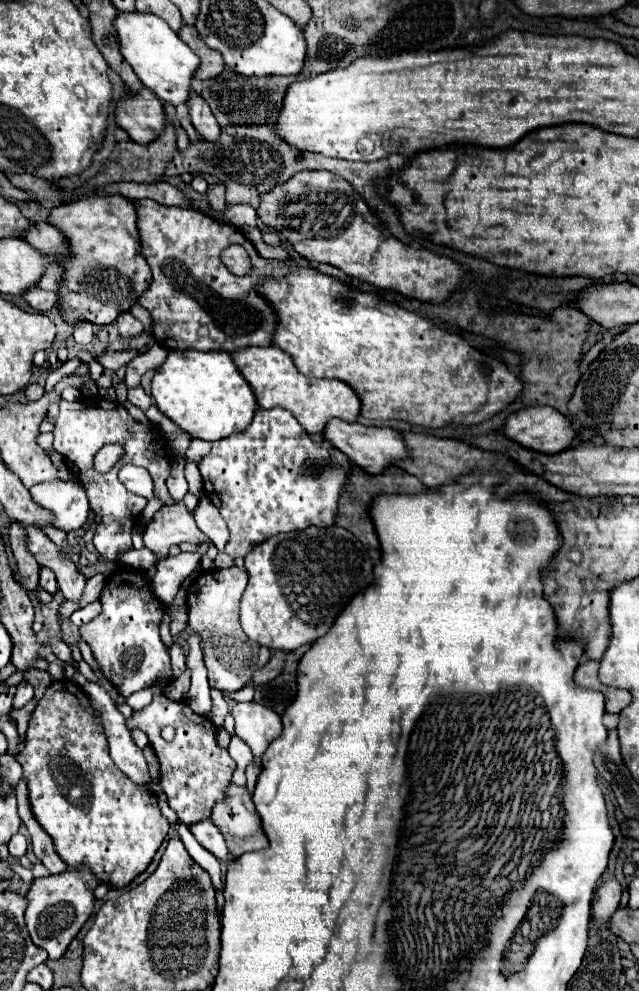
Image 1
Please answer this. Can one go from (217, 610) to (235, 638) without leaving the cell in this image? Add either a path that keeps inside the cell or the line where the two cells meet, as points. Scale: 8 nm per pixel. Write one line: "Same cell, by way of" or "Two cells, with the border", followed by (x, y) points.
Same cell, by way of (221, 627)

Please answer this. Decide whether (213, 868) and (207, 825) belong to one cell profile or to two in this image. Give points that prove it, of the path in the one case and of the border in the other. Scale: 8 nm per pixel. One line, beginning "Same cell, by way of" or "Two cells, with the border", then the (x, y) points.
Two cells, with the border (190, 827), (190, 832), (193, 832), (196, 840), (206, 850), (209, 850), (220, 859)

